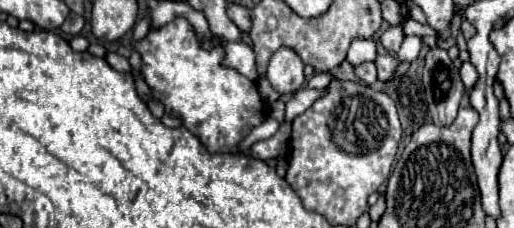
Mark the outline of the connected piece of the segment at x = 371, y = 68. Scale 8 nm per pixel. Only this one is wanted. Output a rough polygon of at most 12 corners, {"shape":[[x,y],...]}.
{"shape":[[362,63],[354,69],[364,83],[378,81],[376,65]]}

